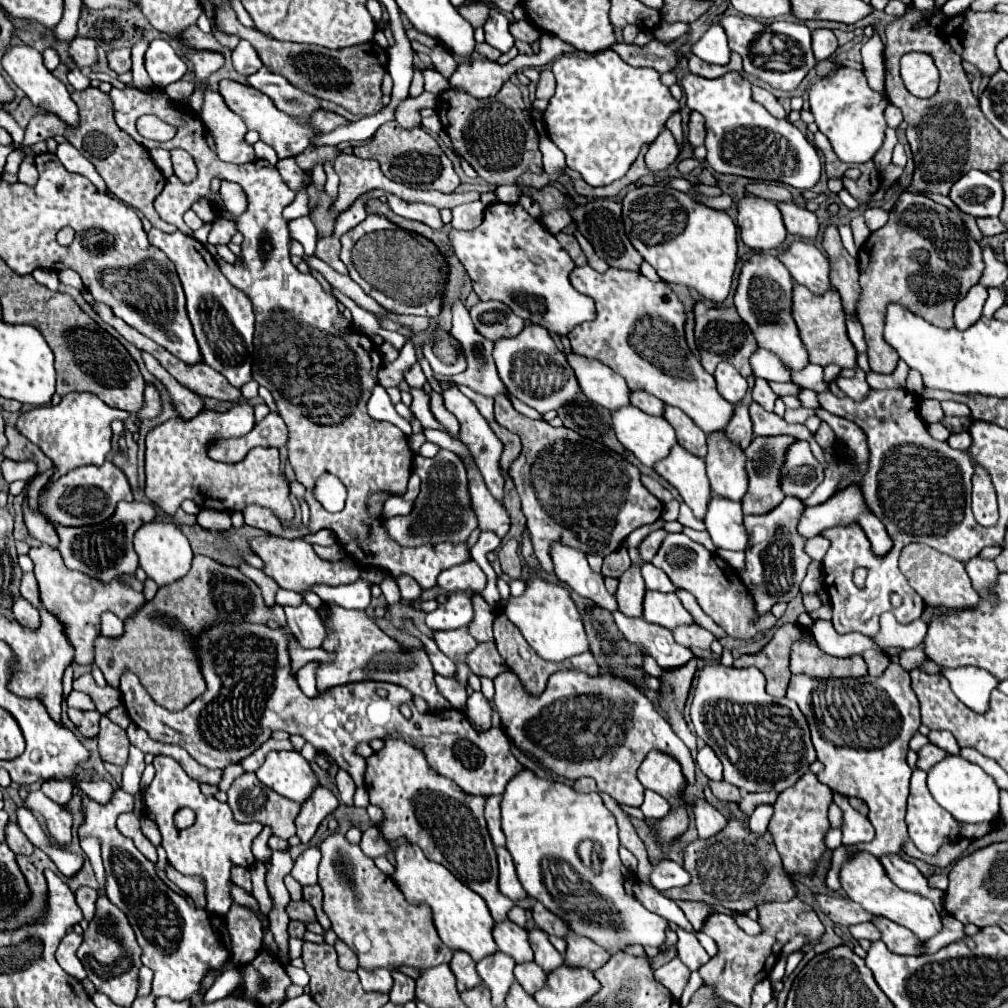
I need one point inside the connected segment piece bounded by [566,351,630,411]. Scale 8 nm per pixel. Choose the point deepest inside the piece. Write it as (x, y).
(597, 381)

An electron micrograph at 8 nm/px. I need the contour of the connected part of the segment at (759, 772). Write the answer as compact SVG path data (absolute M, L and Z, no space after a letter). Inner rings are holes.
M722 663L704 665L698 673L698 683L694 691L694 699L690 705L690 719L694 723L696 735L704 739L708 747L718 755L724 765L724 781L736 785L742 793L756 791L784 791L792 787L804 773L812 761L816 761L816 751L810 741L808 723L798 709L798 705L790 699L774 699L764 689L764 675L758 673L756 667L736 669L724 667Z

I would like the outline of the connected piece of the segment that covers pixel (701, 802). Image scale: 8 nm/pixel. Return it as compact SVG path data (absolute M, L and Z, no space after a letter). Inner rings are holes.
M694 797L692 811L696 817L696 827L698 827L700 839L708 839L726 827L726 817L718 809L714 809L706 799Z

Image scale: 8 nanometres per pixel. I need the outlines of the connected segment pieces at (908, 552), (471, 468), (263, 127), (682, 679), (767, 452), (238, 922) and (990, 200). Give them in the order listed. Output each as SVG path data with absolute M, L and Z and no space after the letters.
M910 543L902 549L900 555L900 571L908 579L910 587L924 599L928 607L974 607L978 605L980 597L972 589L972 581L964 569L964 565L928 545L922 543Z
M464 463L468 471L468 489L470 489L470 503L474 505L474 513L478 517L478 525L482 531L496 531L498 537L505 537L510 529L510 515L506 513L504 505L492 497L478 473L476 465Z
M224 79L220 83L220 95L224 97L226 105L244 119L246 127L248 129L254 129L260 133L260 139L270 145L280 159L284 157L296 157L298 153L302 153L308 145L310 145L310 139L314 137L314 133L328 133L332 129L336 129L338 125L344 125L348 123L344 117L332 113L332 111L318 111L312 115L312 123L310 125L298 125L292 117L288 117L286 113L278 111L274 107L274 103L270 101L270 97L264 97L264 93L256 91L254 87L248 87L248 85L240 85L236 81L230 81L230 79Z
M692 659L688 665L674 669L674 671L664 671L662 677L662 691L660 691L660 703L662 707L668 711L670 715L670 725L674 729L674 733L686 743L686 747L696 753L696 735L690 733L684 717L682 717L682 709L684 709L684 701L688 697L690 685L692 685L692 677L696 673L696 659Z
M754 437L754 441L750 443L750 447L744 451L748 457L746 463L746 471L748 471L748 491L746 497L742 497L742 509L744 515L760 515L760 513L770 513L770 509L776 509L782 499L784 493L780 491L780 467L784 463L784 453L786 449L794 443L794 437Z
M232 905L232 909L226 915L226 925L232 937L232 961L236 967L250 963L258 953L262 945L262 923L250 909Z
M976 169L962 175L952 185L948 197L954 201L954 205L962 213L972 215L974 219L998 217L998 213L1002 211L1002 201L1004 201L1000 181Z

